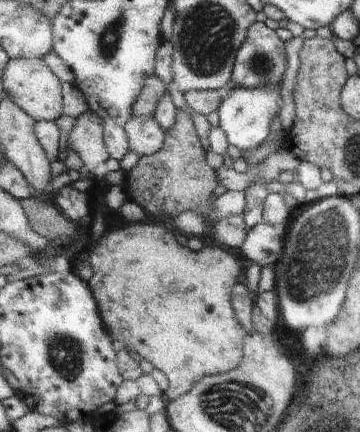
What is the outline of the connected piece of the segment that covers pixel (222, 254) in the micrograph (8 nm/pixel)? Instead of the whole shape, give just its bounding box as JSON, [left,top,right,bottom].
[88,223,249,400]

